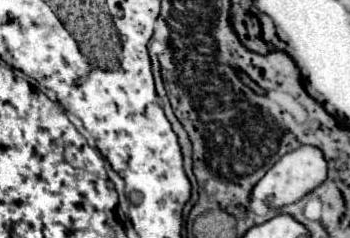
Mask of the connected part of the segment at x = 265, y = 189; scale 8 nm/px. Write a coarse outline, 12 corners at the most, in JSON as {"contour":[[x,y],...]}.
{"contour":[[314,146],[284,154],[252,188],[270,208],[298,202],[326,180]]}

